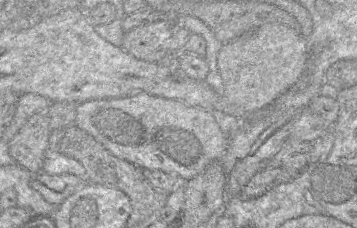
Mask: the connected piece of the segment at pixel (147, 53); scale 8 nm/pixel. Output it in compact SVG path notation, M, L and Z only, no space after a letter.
M159 19L135 27L125 32L121 48L140 60L157 63L170 49L174 26L171 20Z

